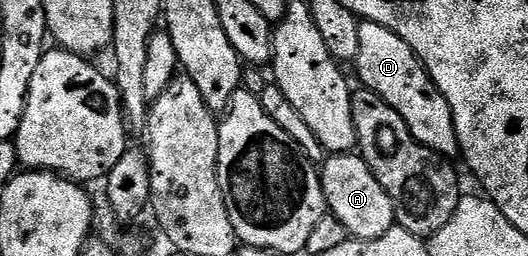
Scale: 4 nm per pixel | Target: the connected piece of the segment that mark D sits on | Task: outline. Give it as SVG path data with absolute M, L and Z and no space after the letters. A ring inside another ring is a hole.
M366 21L360 22L360 49L353 60L353 67L359 74L359 79L366 90L377 93L377 97L389 104L397 113L401 113L401 121L413 133L415 140L429 149L433 149L438 155L444 157L458 156L460 154L457 141L457 129L453 121L453 113L449 101L432 83L429 73L423 68L423 62L385 25L377 25Z

